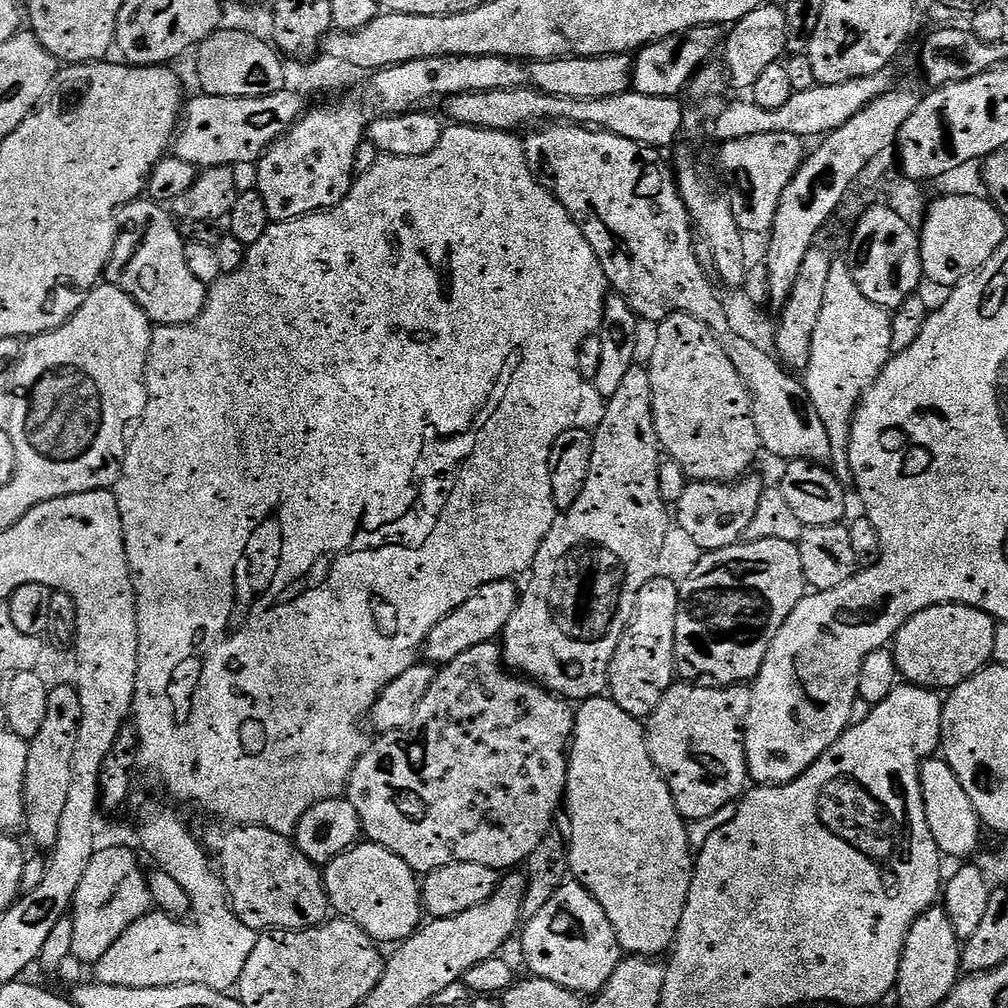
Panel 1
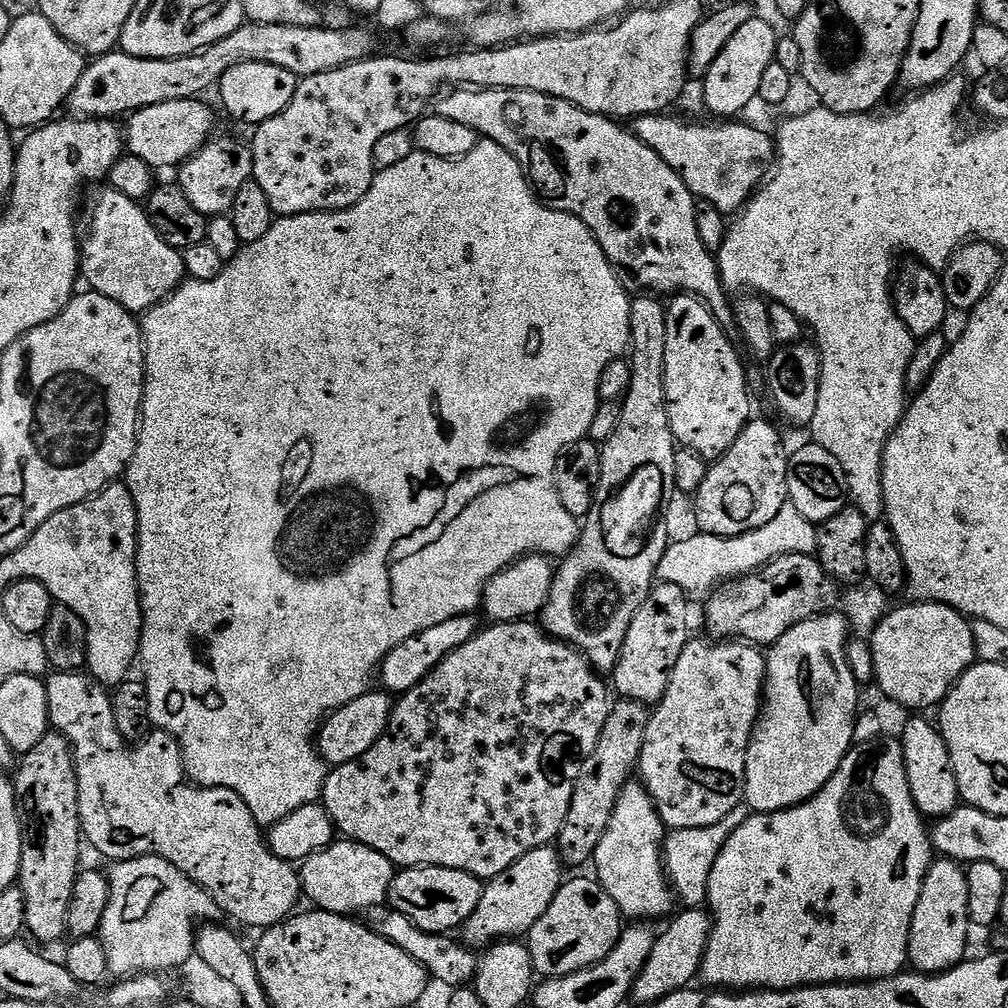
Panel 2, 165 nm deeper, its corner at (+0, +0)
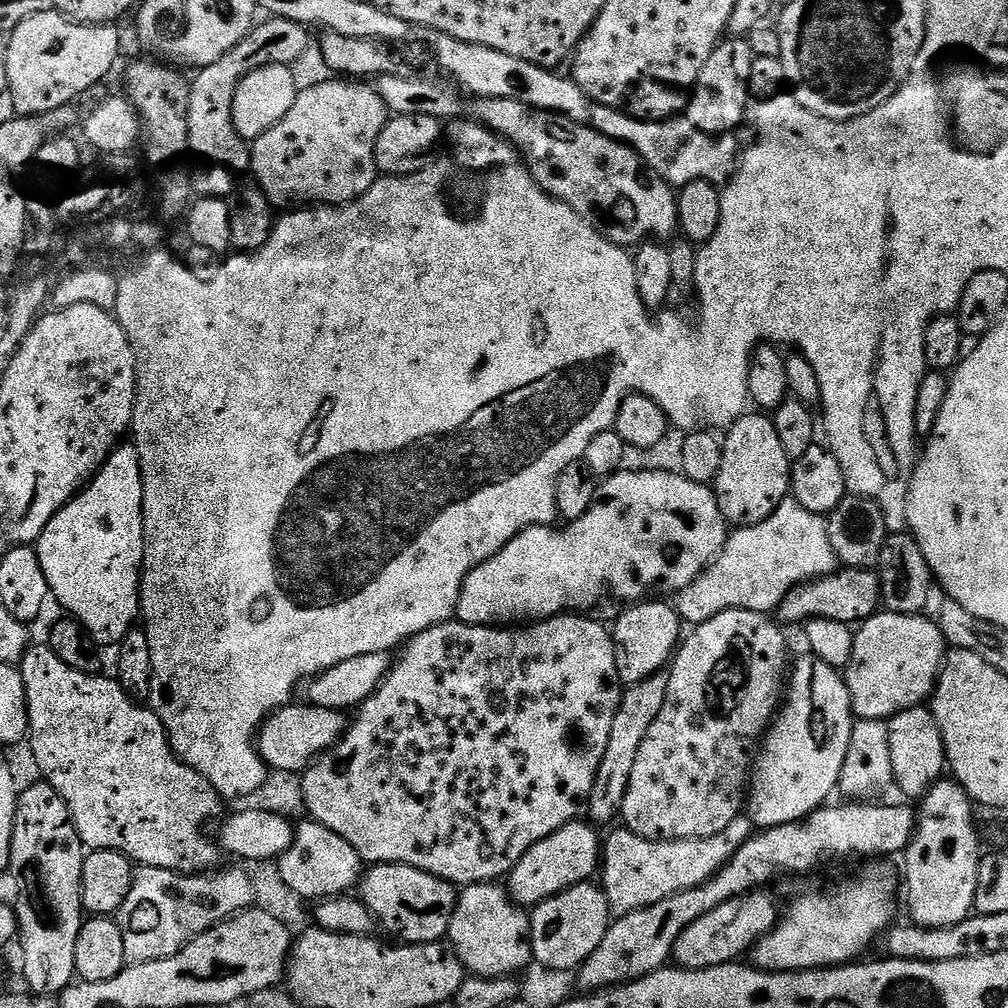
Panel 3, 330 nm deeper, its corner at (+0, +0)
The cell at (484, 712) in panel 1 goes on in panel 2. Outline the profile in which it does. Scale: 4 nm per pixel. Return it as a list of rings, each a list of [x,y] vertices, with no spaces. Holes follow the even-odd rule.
[[[512,620],[508,624],[499,622],[493,623],[492,628],[477,631],[474,638],[470,638],[470,642],[466,642],[464,646],[458,646],[458,650],[454,650],[454,654],[446,657],[441,664],[438,664],[432,672],[429,672],[426,679],[418,682],[418,686],[414,686],[410,691],[403,693],[393,703],[392,717],[390,718],[386,730],[382,734],[382,738],[378,738],[378,742],[374,742],[374,746],[370,746],[370,750],[366,750],[366,754],[362,754],[362,758],[358,758],[354,762],[346,762],[345,764],[337,764],[328,773],[328,777],[324,779],[324,790],[322,793],[322,806],[328,812],[328,817],[332,819],[336,825],[336,831],[341,837],[357,840],[360,844],[370,846],[370,850],[378,850],[378,854],[382,854],[393,864],[401,869],[406,868],[429,868],[430,866],[438,866],[439,868],[453,868],[454,870],[462,870],[466,874],[476,876],[482,882],[492,880],[498,874],[502,874],[502,870],[506,870],[510,866],[514,866],[514,862],[518,862],[518,858],[522,858],[522,854],[530,854],[530,850],[535,848],[547,848],[560,835],[562,830],[562,822],[566,822],[566,814],[570,810],[570,802],[574,794],[574,773],[577,771],[578,765],[591,754],[594,746],[598,742],[598,738],[602,734],[602,726],[606,726],[606,718],[610,707],[610,699],[608,700],[608,692],[610,696],[610,688],[607,683],[603,684],[601,673],[597,672],[591,664],[588,663],[584,653],[576,651],[570,644],[565,644],[562,640],[555,640],[553,636],[549,636],[539,623],[529,622],[528,620]]]

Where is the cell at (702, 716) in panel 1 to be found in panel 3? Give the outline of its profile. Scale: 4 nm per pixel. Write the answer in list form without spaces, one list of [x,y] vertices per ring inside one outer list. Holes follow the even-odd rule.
[[[726,610],[705,624],[697,624],[692,632],[683,637],[682,643],[674,653],[674,659],[667,673],[668,689],[666,702],[662,705],[662,714],[650,726],[646,738],[642,738],[642,746],[638,746],[638,758],[634,762],[634,770],[630,773],[630,786],[626,790],[624,805],[620,808],[623,827],[629,828],[647,840],[697,840],[710,838],[714,834],[722,834],[734,818],[738,818],[746,808],[746,789],[750,784],[750,773],[754,767],[754,757],[770,727],[778,709],[782,704],[782,693],[786,688],[786,673],[790,668],[788,660],[788,644],[784,641],[785,629],[771,615],[750,610]]]

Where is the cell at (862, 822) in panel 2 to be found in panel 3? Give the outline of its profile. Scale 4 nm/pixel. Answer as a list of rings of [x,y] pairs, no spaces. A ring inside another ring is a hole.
[[[876,862],[873,868],[868,868],[861,874],[857,880],[848,880],[845,884],[837,886],[833,892],[808,892],[805,896],[800,896],[792,904],[792,909],[783,913],[782,919],[777,923],[776,927],[761,936],[760,940],[751,949],[750,956],[753,956],[755,967],[759,968],[761,972],[811,972],[814,968],[839,968],[842,964],[850,964],[861,959],[860,956],[872,943],[879,941],[881,937],[887,933],[888,929],[893,927],[896,916],[896,880],[898,884],[898,876],[891,872],[888,868],[883,868],[883,863]]]

